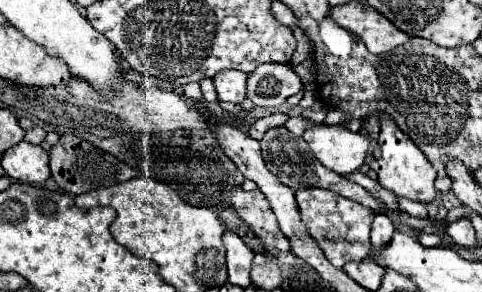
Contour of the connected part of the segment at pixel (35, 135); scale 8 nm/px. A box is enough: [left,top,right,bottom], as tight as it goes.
[19,119,45,143]

